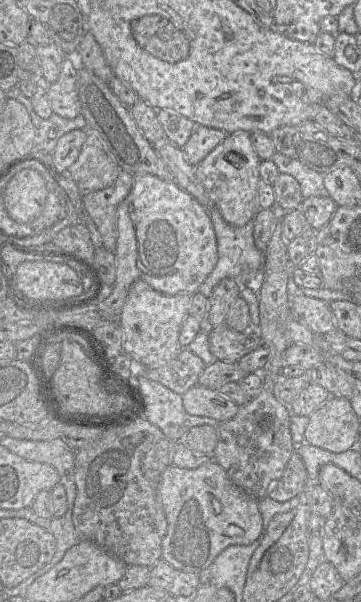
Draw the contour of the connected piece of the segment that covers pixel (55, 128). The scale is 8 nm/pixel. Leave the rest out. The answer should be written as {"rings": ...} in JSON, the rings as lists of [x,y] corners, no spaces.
{"rings":[[[31,112],[30,116],[37,130],[35,139],[36,153],[51,153],[58,139],[64,134],[73,130],[87,128],[86,121],[82,115],[68,119],[53,114],[43,120],[34,112]]]}

